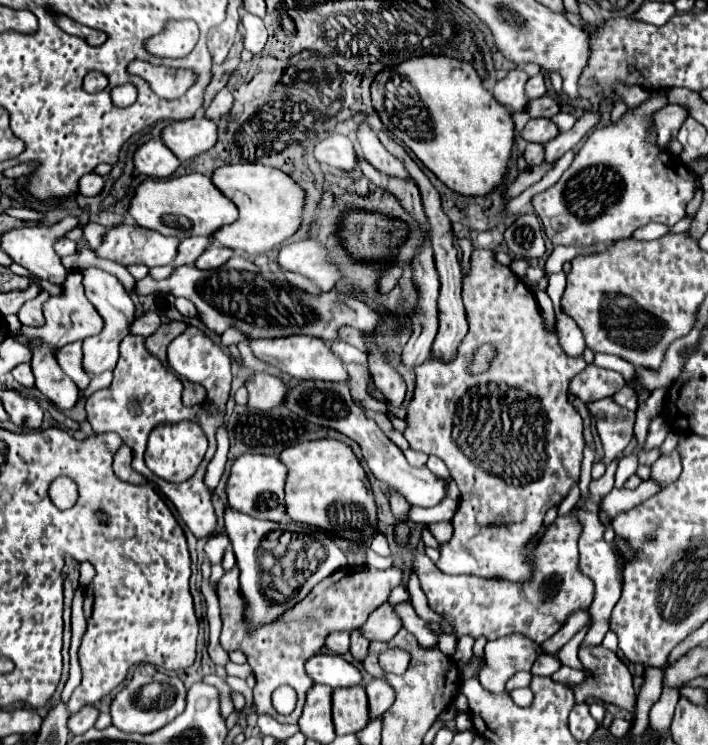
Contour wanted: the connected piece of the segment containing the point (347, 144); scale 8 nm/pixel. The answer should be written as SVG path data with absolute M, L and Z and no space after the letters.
M341 134L327 136L313 148L313 156L321 164L329 164L343 170L353 170L357 166L355 162L355 144Z

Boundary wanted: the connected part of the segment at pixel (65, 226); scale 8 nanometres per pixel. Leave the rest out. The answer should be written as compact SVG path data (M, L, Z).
M67 216L61 222L55 224L33 224L33 226L21 226L21 228L13 228L9 232L1 234L1 250L7 252L13 262L25 266L33 276L45 278L51 284L61 284L67 276L67 270L63 268L59 256L53 250L53 242L61 236L65 236L65 232L69 232L73 226L77 226L79 220L75 216Z

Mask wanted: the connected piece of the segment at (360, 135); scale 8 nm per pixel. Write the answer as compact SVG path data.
M359 124L357 126L357 140L359 140L359 146L361 146L363 156L377 170L383 170L385 174L391 174L391 176L401 176L401 178L407 176L407 170L403 168L403 164L399 160L395 160L395 156L391 156L383 148L383 144L379 142L375 130L369 128L369 124Z

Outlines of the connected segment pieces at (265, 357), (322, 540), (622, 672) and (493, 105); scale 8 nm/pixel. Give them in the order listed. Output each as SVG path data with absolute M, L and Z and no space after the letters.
M283 336L283 338L249 338L249 348L255 358L279 368L281 372L297 378L297 380L323 380L323 382L345 382L347 370L341 358L325 346L321 338L315 336Z
M227 508L225 534L233 544L237 568L241 570L241 592L245 598L243 616L247 616L251 628L277 620L283 612L299 604L315 584L347 566L347 558L331 534L321 528L311 528L309 524L287 522L283 530L279 522L257 520Z
M591 646L591 648L579 648L579 660L583 664L583 674L585 680L573 686L573 694L575 694L575 702L583 704L587 700L599 700L603 704L613 704L619 706L627 712L631 712L633 722L635 722L635 704L637 704L637 696L635 696L635 688L633 688L633 680L631 680L631 672L629 668L619 660L619 656L603 646Z
M447 56L409 58L377 74L371 96L393 138L407 144L449 190L461 196L487 196L507 182L513 118L483 88L483 80L469 62Z

